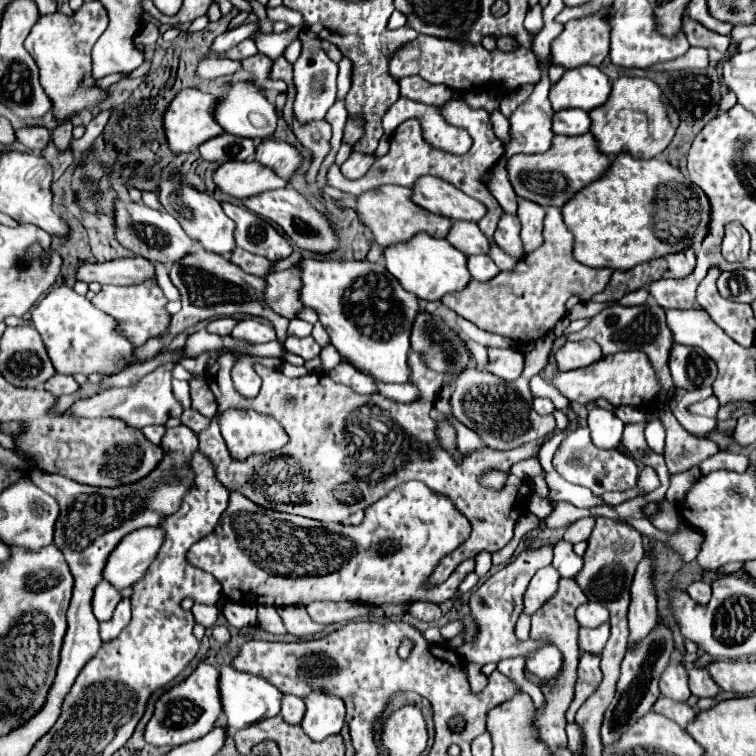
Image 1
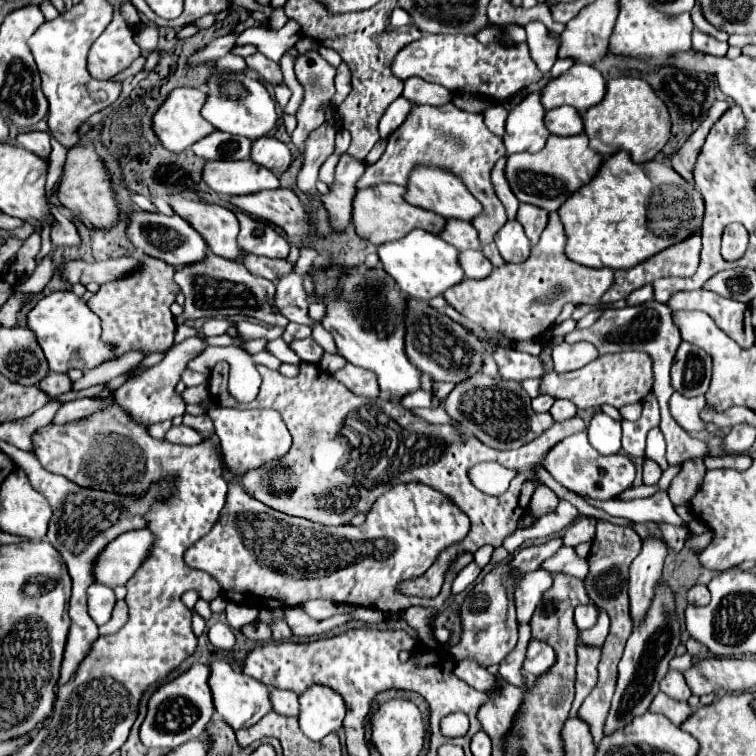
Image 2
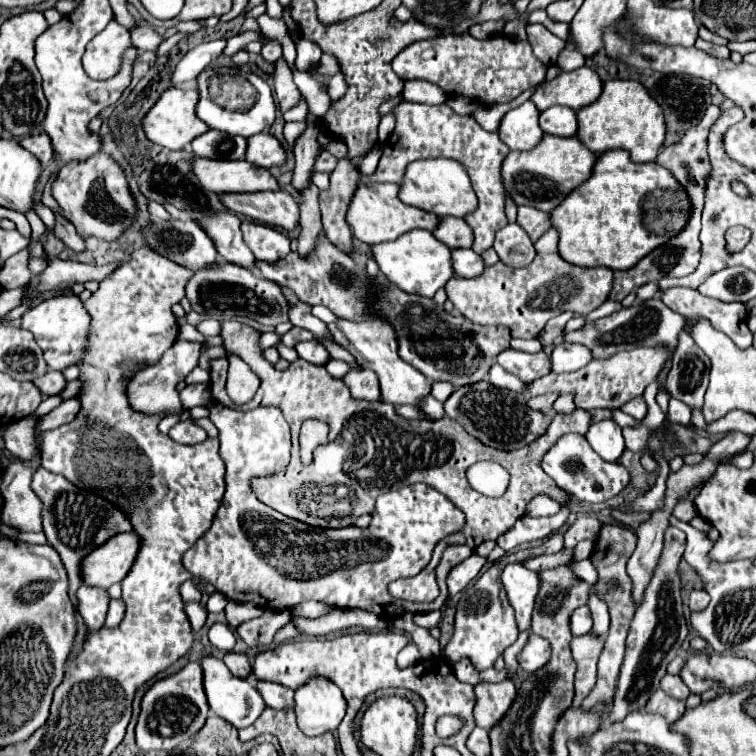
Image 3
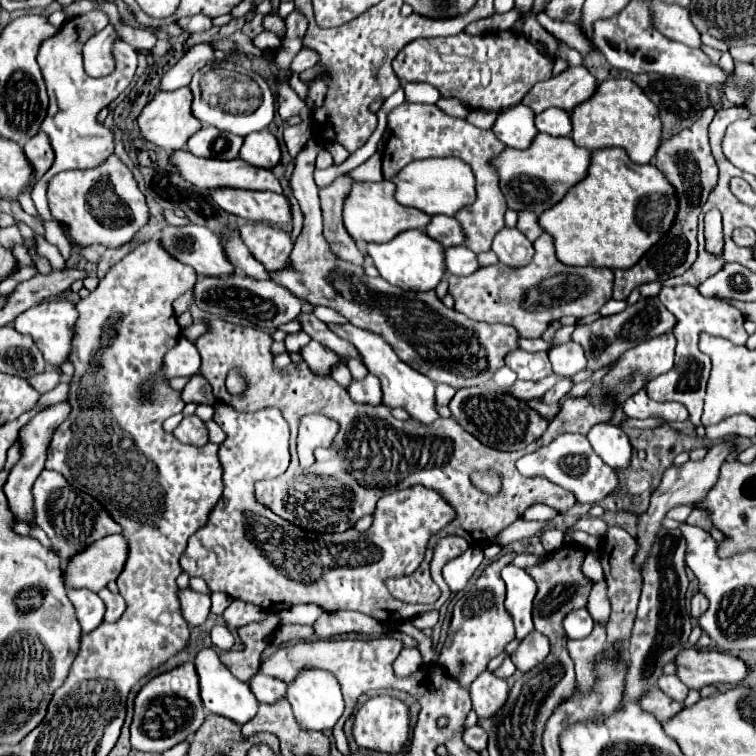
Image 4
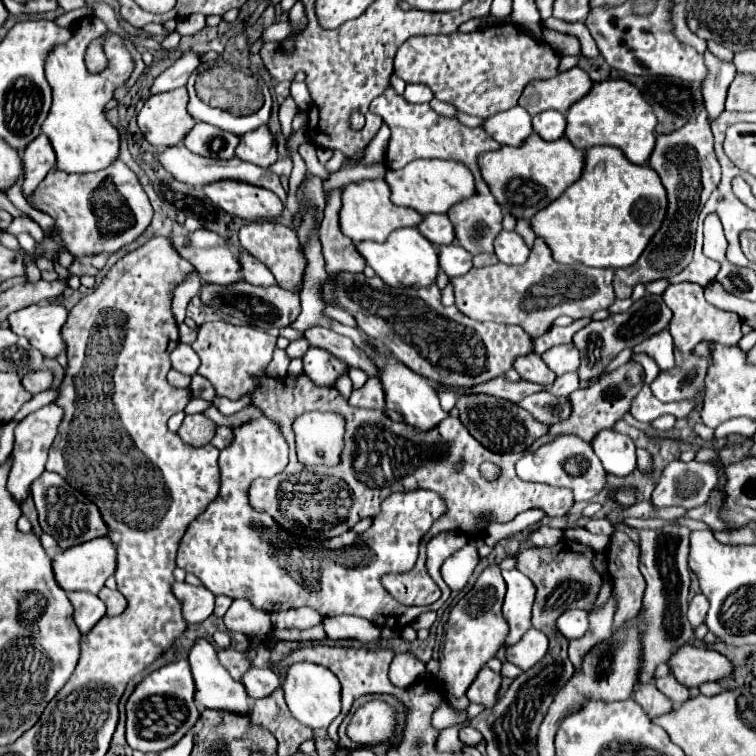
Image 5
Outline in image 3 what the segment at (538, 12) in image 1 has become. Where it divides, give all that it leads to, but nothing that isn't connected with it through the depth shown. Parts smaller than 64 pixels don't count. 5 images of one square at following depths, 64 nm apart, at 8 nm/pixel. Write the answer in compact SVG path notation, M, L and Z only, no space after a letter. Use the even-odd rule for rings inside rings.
M528 24L526 26L526 34L528 34L528 42L532 44L536 56L540 60L544 60L546 64L550 64L550 66L556 62L560 50L566 46L564 40L556 38L542 24ZM530 100L518 108L508 110L498 128L500 140L510 150L532 150L544 134L538 126L538 116L540 112Z

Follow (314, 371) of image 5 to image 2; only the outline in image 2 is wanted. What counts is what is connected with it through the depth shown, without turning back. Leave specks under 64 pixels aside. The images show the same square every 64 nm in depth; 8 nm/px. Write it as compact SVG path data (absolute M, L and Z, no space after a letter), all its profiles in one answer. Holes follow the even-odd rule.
M314 338L294 340L294 342L290 344L290 348L300 356L300 360L312 362L312 364L318 364L318 362L322 360L322 354L324 354L324 350L314 342Z

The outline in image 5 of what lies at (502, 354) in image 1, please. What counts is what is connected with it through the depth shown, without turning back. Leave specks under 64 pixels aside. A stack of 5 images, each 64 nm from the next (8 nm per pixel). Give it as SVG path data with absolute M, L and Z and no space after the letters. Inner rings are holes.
M532 354L532 356L524 356L520 360L516 360L514 368L520 372L522 380L528 380L528 382L536 382L536 384L552 384L556 374L542 364L540 356L538 354Z

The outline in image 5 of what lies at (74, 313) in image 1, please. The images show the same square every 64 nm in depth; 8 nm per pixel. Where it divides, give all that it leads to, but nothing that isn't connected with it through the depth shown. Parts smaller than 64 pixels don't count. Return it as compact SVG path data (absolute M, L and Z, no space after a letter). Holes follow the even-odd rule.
M44 304L16 310L8 316L8 326L14 334L24 336L30 344L48 358L56 358L64 350L60 328L66 322L68 310L60 304Z

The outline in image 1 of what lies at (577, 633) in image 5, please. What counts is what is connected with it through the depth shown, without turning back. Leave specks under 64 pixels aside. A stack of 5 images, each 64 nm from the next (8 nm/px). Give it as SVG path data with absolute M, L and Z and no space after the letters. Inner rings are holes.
M588 602L588 604L582 604L582 606L576 610L576 620L578 620L578 624L584 626L584 628L596 628L596 626L600 626L602 622L608 620L608 610L606 610L602 604Z

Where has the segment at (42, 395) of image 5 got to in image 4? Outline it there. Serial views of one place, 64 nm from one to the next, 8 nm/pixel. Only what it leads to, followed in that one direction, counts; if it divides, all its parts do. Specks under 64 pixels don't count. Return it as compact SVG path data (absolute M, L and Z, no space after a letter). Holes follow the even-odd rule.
M62 375L61 382L57 385L55 389L50 392L45 393L39 400L40 405L53 405L60 402L67 401L68 392L70 389L69 376Z

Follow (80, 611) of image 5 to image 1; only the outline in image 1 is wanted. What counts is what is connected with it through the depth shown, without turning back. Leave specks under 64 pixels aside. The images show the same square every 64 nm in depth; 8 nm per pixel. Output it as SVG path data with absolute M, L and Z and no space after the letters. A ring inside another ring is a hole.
M100 582L94 588L94 596L92 596L92 612L98 618L98 622L106 622L112 618L112 612L116 608L116 604L120 602L120 594L118 590L108 584L108 582Z

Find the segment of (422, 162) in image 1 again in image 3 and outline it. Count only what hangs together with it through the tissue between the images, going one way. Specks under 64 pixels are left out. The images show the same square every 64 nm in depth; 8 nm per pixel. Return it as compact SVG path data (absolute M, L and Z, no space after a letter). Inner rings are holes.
M402 102L396 108L394 118L396 118L396 128L384 144L380 164L378 164L376 176L372 176L372 180L398 184L402 180L406 166L414 160L422 160L422 158L460 160L468 168L468 174L472 174L472 186L478 196L478 208L464 216L464 222L474 232L472 250L482 254L484 250L492 248L494 234L508 224L506 216L504 216L506 192L504 192L502 178L500 178L500 164L502 164L504 156L510 152L510 148L504 142L500 142L494 132L486 132L484 128L480 128L472 116L458 116L446 104L430 106L430 104ZM322 152L314 164L314 170L318 172L332 172L336 168L336 158L330 154L330 152Z

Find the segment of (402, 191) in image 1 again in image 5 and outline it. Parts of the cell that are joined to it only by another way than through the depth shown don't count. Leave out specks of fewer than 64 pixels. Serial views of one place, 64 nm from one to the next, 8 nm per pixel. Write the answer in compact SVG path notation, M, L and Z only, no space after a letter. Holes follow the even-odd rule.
M384 178L376 180L360 180L360 182L350 182L342 190L342 208L340 208L340 230L344 236L352 238L354 242L360 240L374 240L374 242L384 242L388 234L396 228L404 226L416 226L422 220L422 216L412 210L412 208L402 208L394 206L390 202L390 188L384 182Z

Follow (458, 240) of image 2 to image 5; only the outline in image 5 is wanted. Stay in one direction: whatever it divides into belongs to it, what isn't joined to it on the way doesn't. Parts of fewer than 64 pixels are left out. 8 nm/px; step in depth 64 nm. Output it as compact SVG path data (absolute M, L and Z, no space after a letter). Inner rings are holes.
M428 214L422 218L420 226L416 226L420 234L424 234L432 244L452 244L454 242L454 232L452 232L452 222L448 220L446 214Z

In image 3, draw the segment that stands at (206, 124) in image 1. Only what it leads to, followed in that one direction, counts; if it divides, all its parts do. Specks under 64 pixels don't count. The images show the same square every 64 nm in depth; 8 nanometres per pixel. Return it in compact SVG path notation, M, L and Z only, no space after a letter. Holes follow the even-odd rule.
M168 88L160 94L158 102L148 110L148 114L142 118L142 128L144 134L148 136L150 142L160 144L168 150L182 150L186 148L200 132L206 132L208 126L196 116L196 102L198 102L198 92L184 90L184 88Z

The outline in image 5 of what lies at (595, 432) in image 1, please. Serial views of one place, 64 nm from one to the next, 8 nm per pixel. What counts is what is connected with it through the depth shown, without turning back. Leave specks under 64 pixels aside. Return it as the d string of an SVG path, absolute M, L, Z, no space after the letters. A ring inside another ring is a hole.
M604 430L592 440L592 448L608 474L624 478L636 470L636 446L628 436Z

